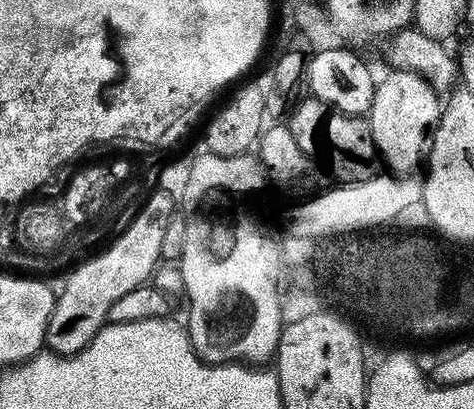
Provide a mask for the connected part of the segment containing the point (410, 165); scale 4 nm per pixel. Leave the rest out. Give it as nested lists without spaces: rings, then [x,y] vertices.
[[[398,70],[388,71],[388,76],[378,81],[375,86],[375,101],[369,113],[371,122],[371,133],[375,138],[375,144],[379,148],[381,160],[387,164],[392,173],[408,174],[414,173],[426,161],[433,146],[433,138],[437,126],[443,117],[444,101],[440,93],[436,92],[435,87],[423,76],[416,72],[401,72]]]

